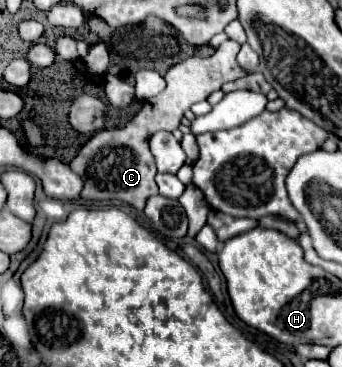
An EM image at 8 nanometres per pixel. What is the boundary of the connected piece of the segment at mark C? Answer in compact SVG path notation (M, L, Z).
M240 45L225 47L219 46L215 54L208 58L191 56L183 62L179 62L165 74L167 88L157 94L151 100L145 100L139 114L135 114L127 126L113 128L113 130L101 130L91 140L87 140L79 154L71 160L71 170L83 178L83 190L81 198L85 200L121 200L137 210L145 208L147 198L157 194L155 184L155 160L153 154L141 154L141 150L147 150L151 134L159 130L173 132L177 130L183 112L189 110L195 102L207 100L207 96L215 90L219 90L225 82L237 80L247 76L247 72L237 64L237 54Z

